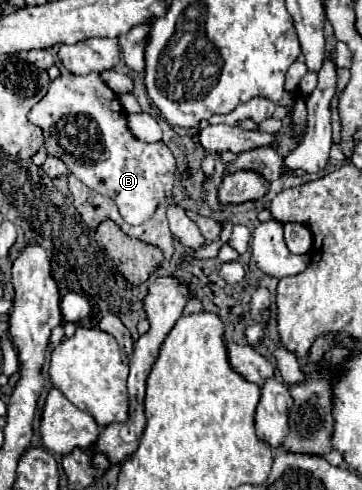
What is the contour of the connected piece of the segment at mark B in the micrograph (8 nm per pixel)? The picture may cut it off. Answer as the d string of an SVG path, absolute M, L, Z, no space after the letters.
M63 72L59 78L55 78L51 82L47 94L31 108L29 122L43 130L47 154L63 160L67 164L69 172L73 176L77 176L83 184L87 184L87 188L91 188L103 196L109 196L117 204L117 208L127 224L133 224L133 226L143 224L145 220L149 220L153 216L159 202L171 198L171 190L173 190L173 182L175 182L175 174L177 174L177 164L175 164L173 152L167 148L165 142L153 142L153 144L139 142L129 132L127 120L125 120L125 110L119 104L119 98L99 78L99 74L93 72L87 76L75 76L75 74Z

